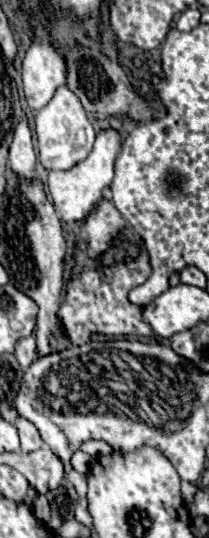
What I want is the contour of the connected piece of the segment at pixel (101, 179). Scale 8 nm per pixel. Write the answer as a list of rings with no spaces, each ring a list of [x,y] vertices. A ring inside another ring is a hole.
[[[102,131],[96,135],[92,153],[80,165],[76,165],[76,169],[48,175],[52,205],[68,227],[76,227],[80,221],[84,221],[88,213],[96,207],[96,203],[102,199],[102,191],[112,183],[114,161],[118,153],[120,153],[120,135],[116,131]]]

